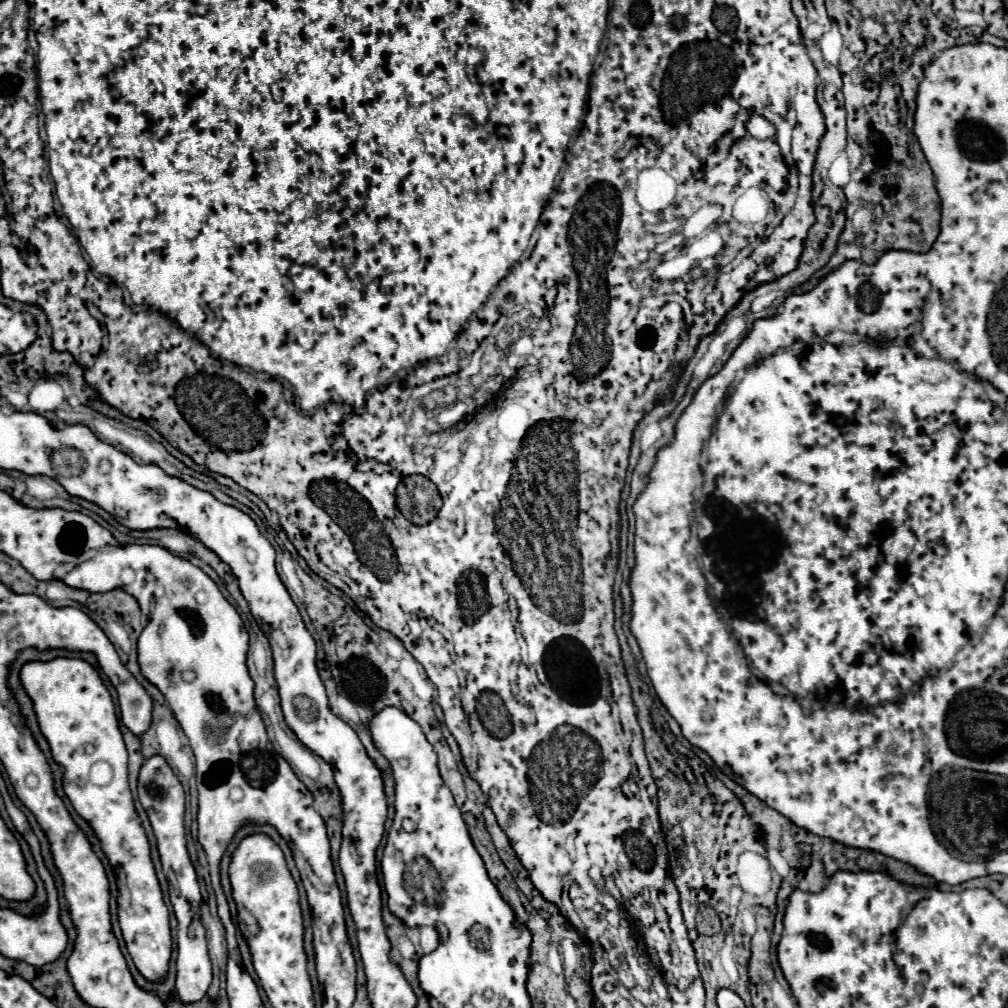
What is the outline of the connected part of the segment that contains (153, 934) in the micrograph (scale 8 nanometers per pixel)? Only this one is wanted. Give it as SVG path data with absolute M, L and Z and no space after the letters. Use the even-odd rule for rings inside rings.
M64 656L48 662L26 662L20 670L20 682L34 704L40 732L50 744L54 762L64 766L64 794L70 798L74 810L92 826L110 866L116 868L120 890L118 922L126 948L146 980L164 982L173 946L170 916L150 858L150 844L128 786L128 752L118 730L118 717L108 688L92 664L82 658ZM86 744L94 744L92 756L84 754ZM96 760L108 760L114 770L108 786L94 786L88 778L90 766Z

